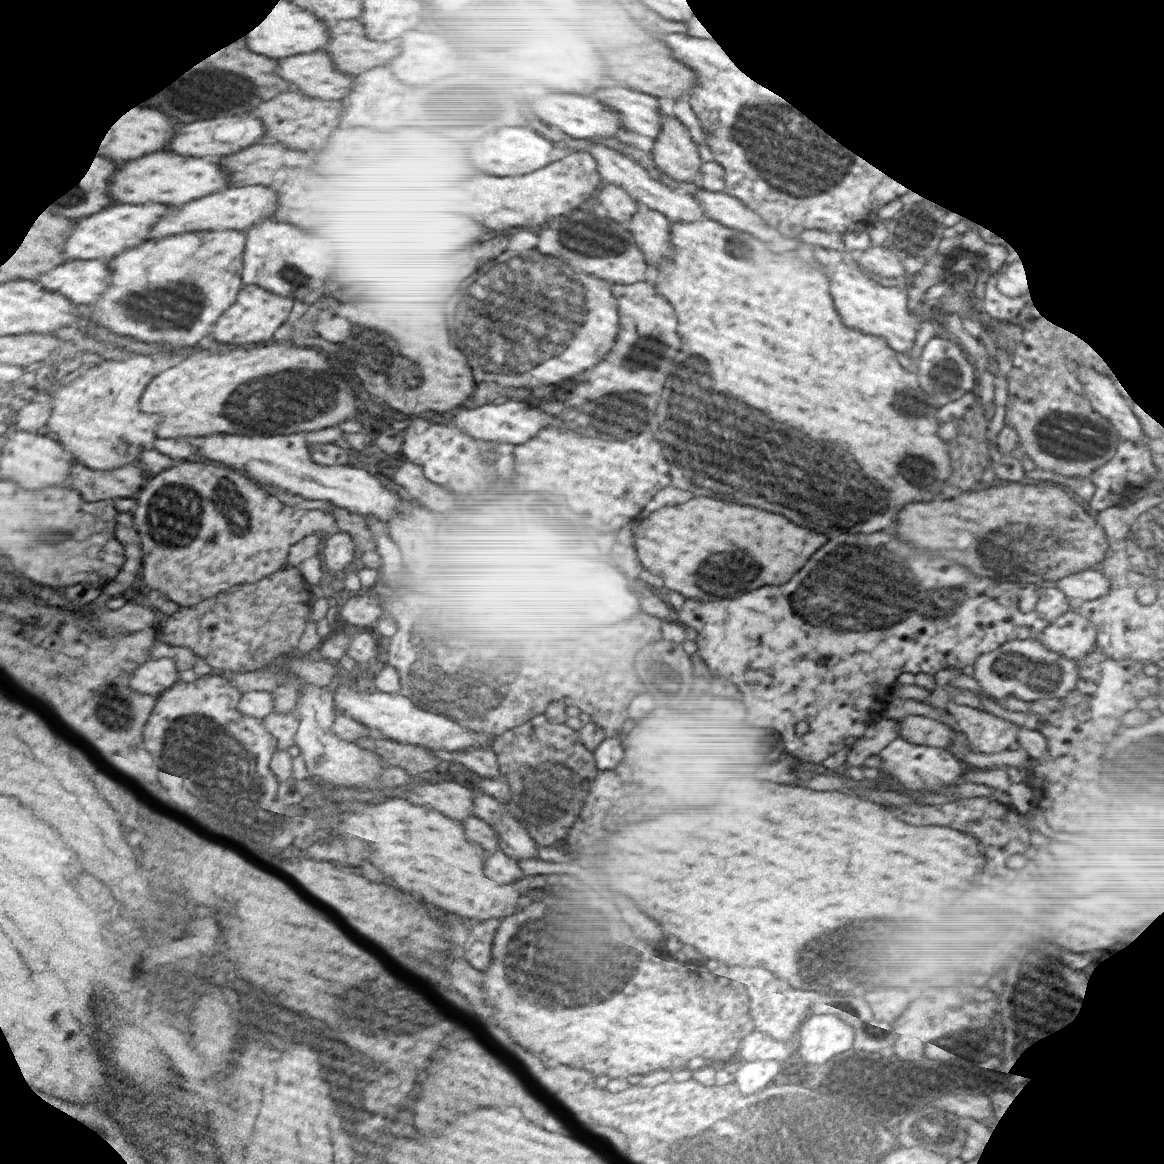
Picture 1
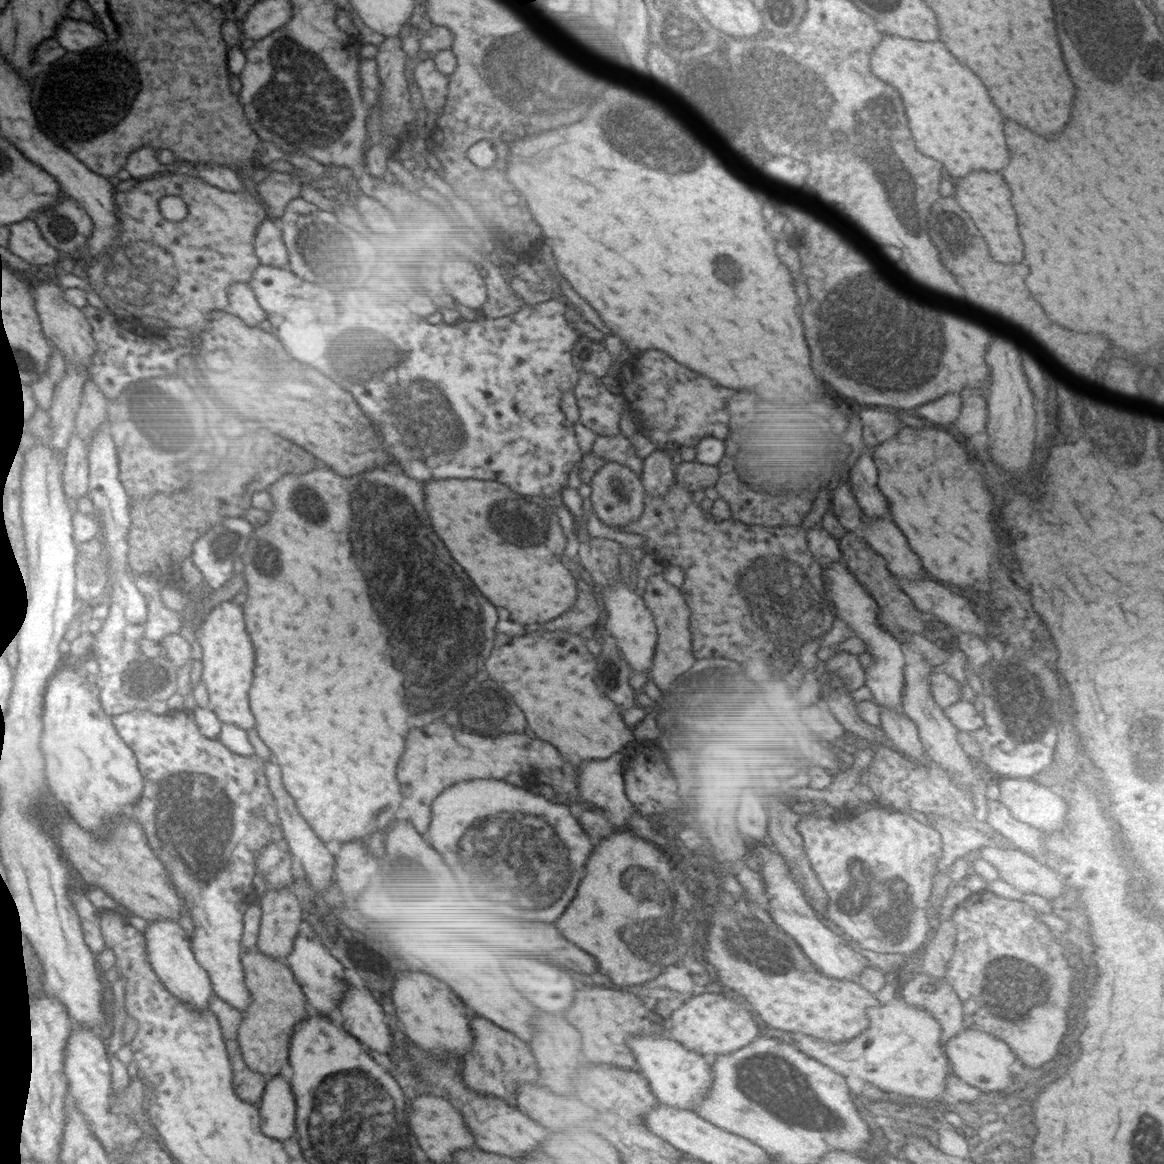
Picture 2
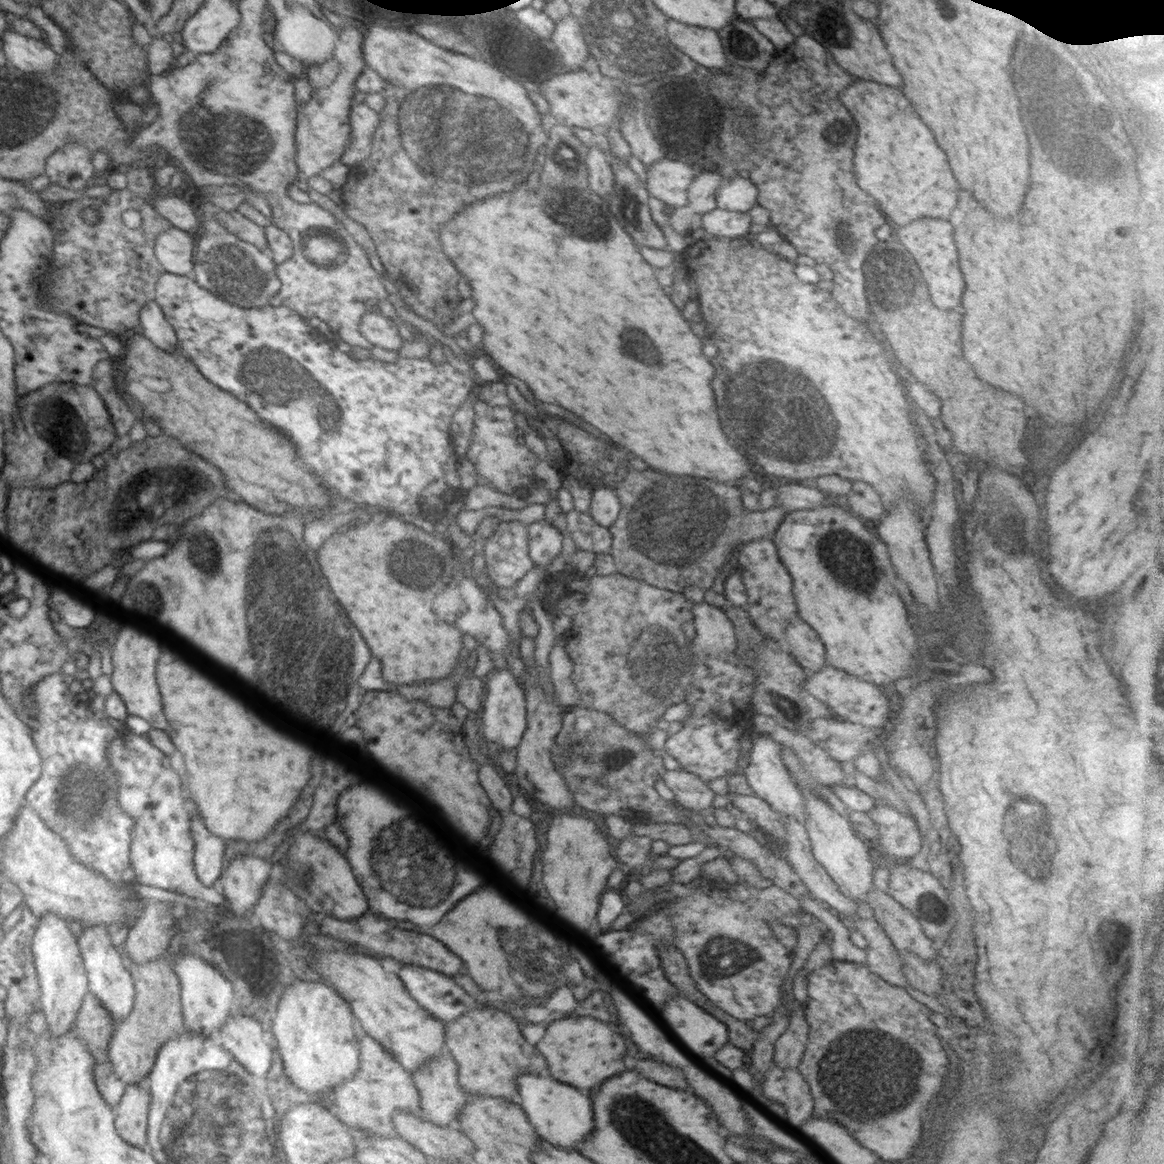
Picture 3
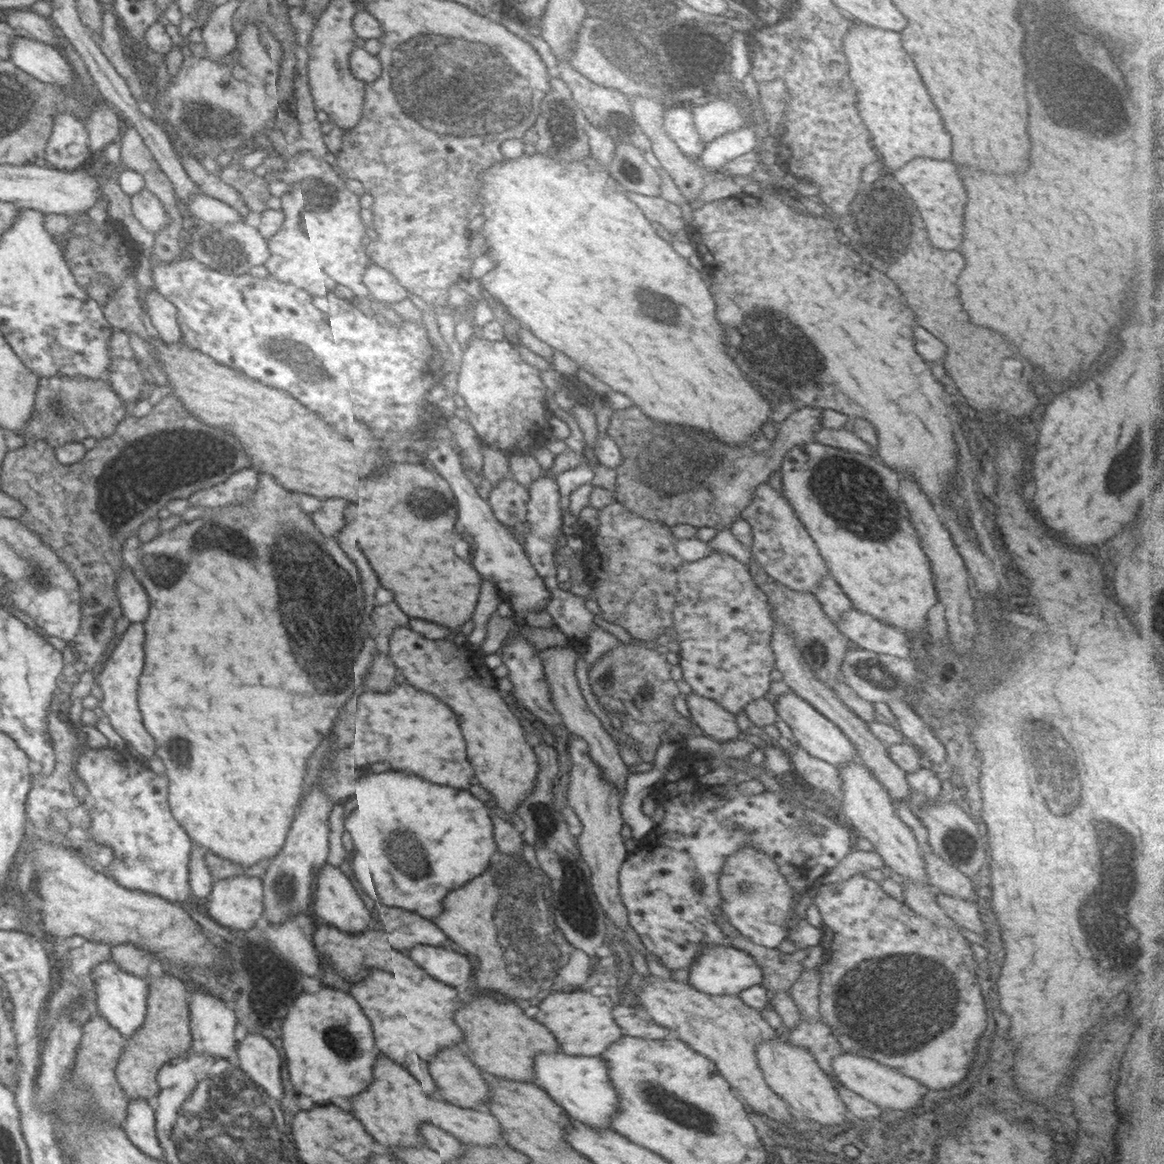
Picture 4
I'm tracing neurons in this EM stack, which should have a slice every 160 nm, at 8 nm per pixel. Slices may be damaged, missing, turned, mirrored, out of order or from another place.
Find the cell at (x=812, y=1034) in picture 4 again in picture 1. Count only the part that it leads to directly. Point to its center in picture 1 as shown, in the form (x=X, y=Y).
(x=123, y=482)

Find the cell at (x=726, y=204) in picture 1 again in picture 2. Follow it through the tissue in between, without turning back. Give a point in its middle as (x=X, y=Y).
(x=318, y=865)

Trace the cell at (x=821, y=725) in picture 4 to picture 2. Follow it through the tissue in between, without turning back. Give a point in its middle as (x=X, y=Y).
(x=885, y=676)

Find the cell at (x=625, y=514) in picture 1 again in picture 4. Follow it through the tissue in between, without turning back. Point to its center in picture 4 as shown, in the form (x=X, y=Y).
(x=504, y=763)

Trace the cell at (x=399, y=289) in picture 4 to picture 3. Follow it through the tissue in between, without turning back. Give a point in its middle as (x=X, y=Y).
(x=377, y=329)

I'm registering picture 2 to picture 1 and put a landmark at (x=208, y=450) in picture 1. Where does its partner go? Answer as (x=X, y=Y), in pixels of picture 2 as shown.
(x=823, y=943)

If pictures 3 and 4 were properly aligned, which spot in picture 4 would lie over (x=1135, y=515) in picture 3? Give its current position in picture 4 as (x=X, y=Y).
(x=1127, y=440)

